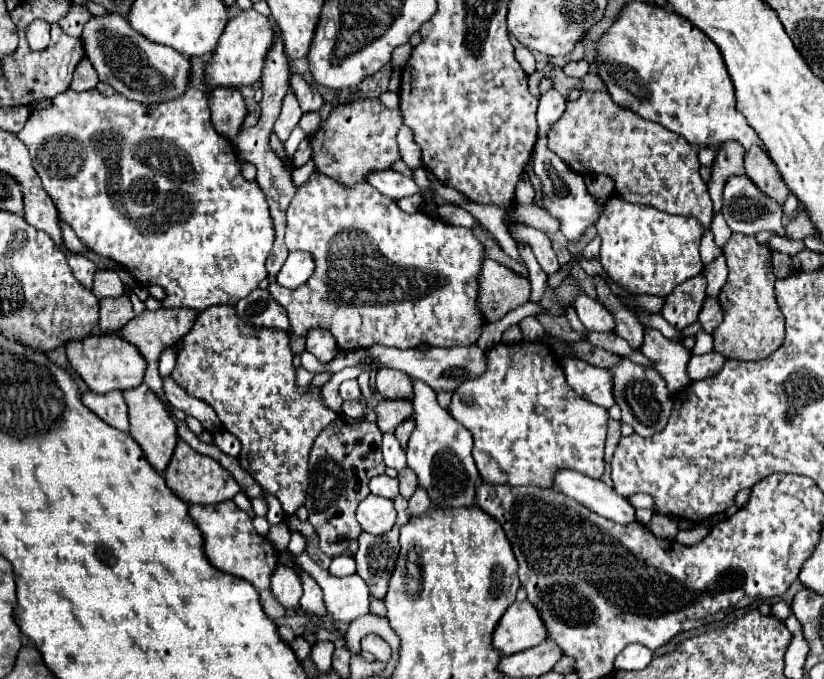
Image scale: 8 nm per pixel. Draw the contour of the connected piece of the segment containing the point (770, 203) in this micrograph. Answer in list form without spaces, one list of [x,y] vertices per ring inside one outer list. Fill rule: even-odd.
[[[745,175],[741,177],[729,177],[725,183],[725,193],[723,193],[723,209],[721,209],[727,225],[735,233],[743,235],[757,235],[761,231],[777,231],[783,233],[783,209],[777,201],[769,199],[763,195],[757,187],[753,187],[751,179]]]

